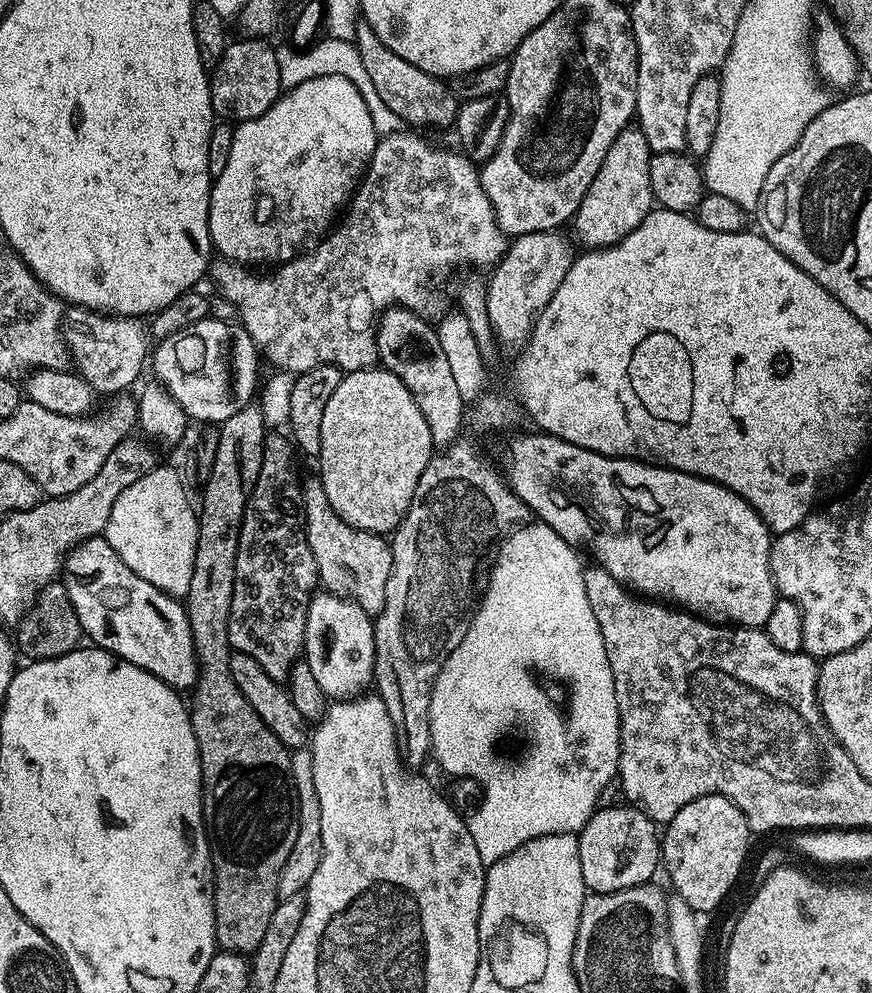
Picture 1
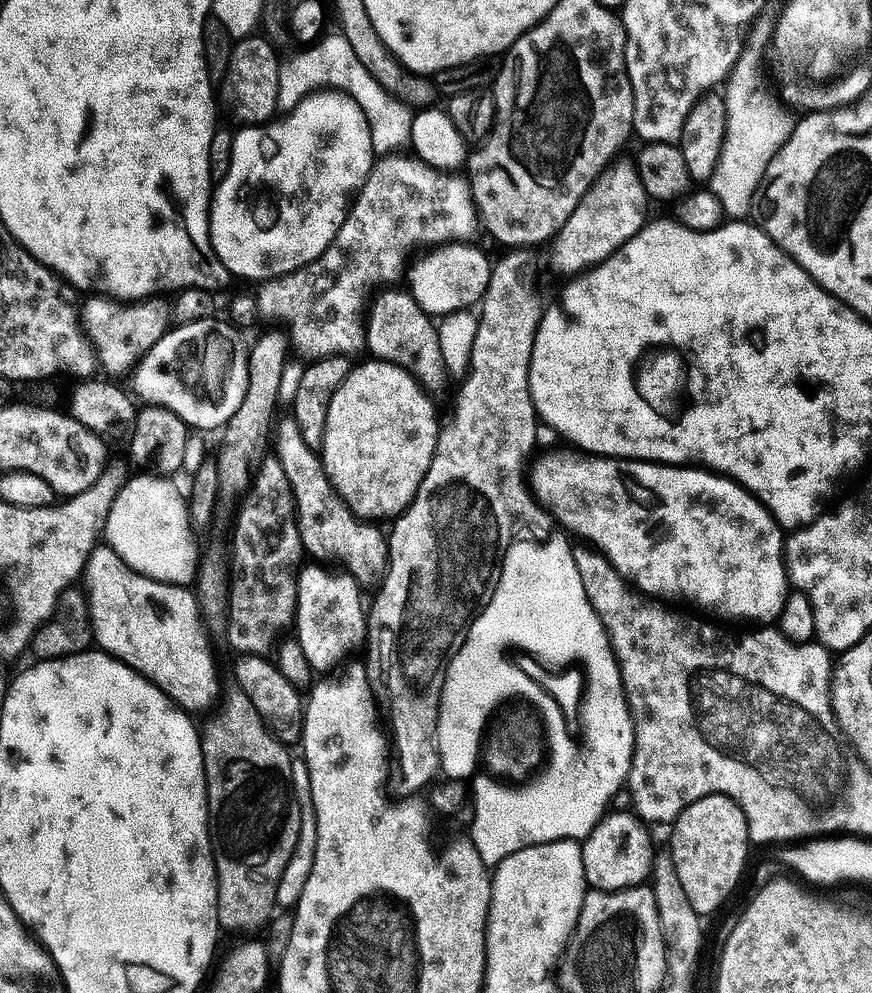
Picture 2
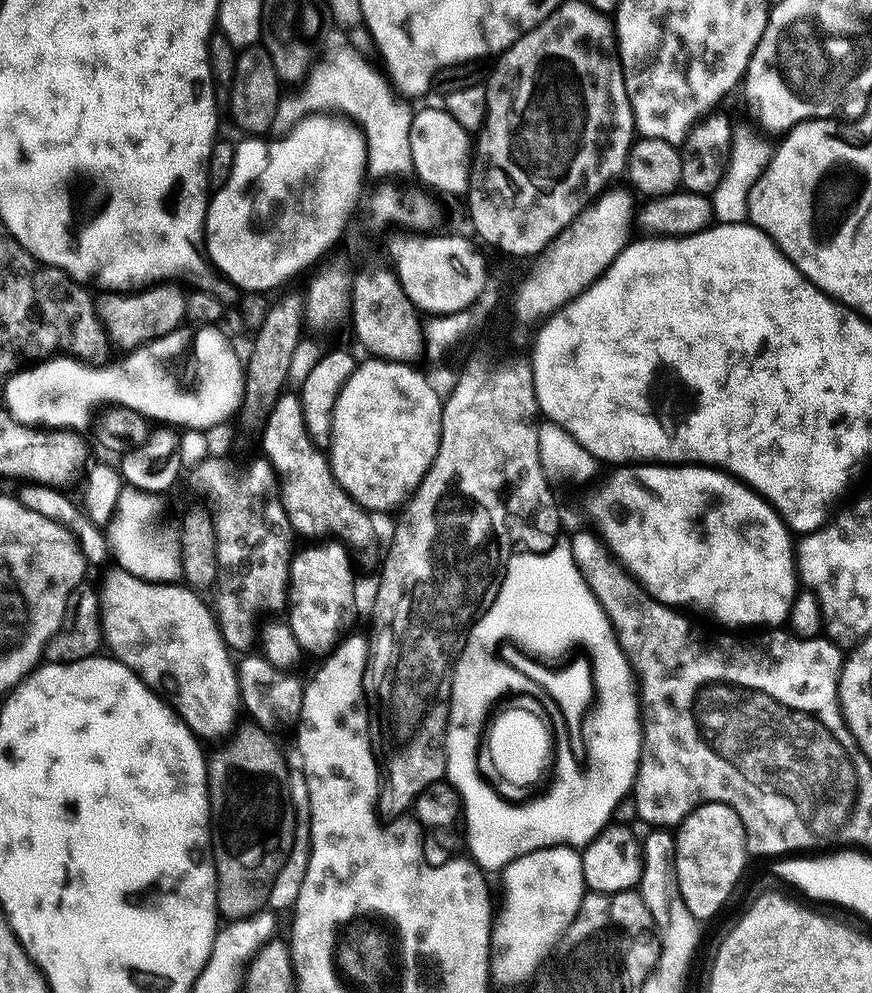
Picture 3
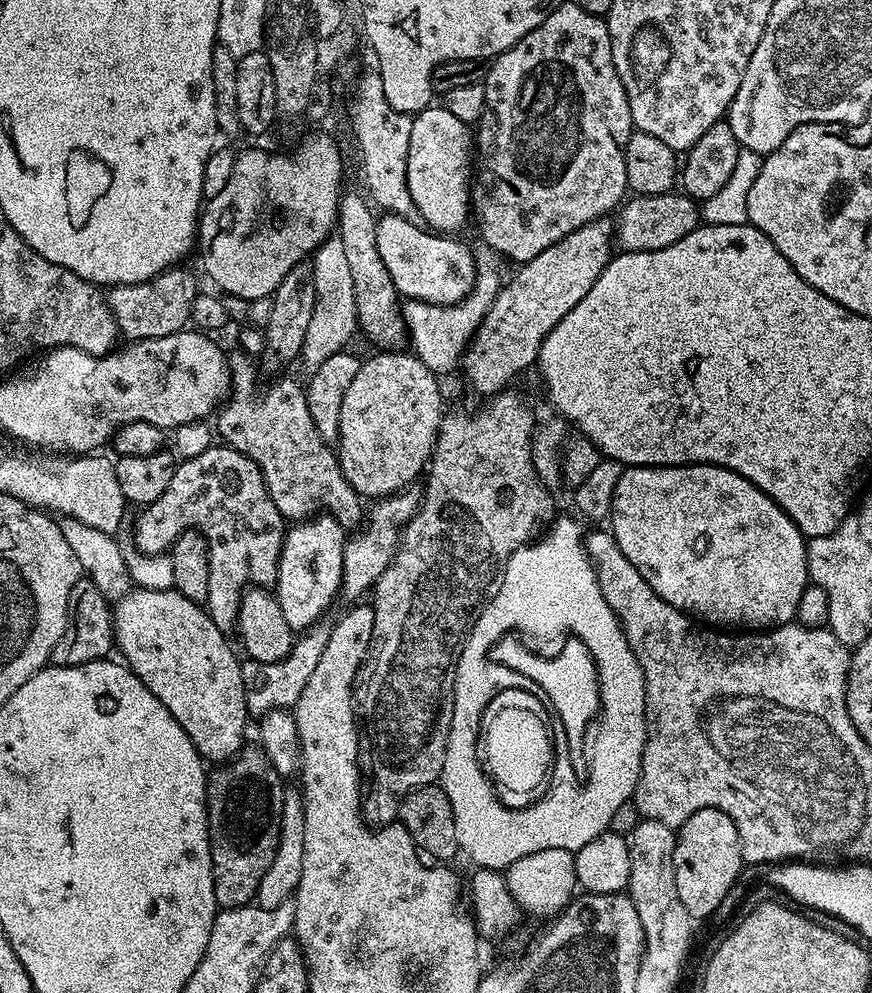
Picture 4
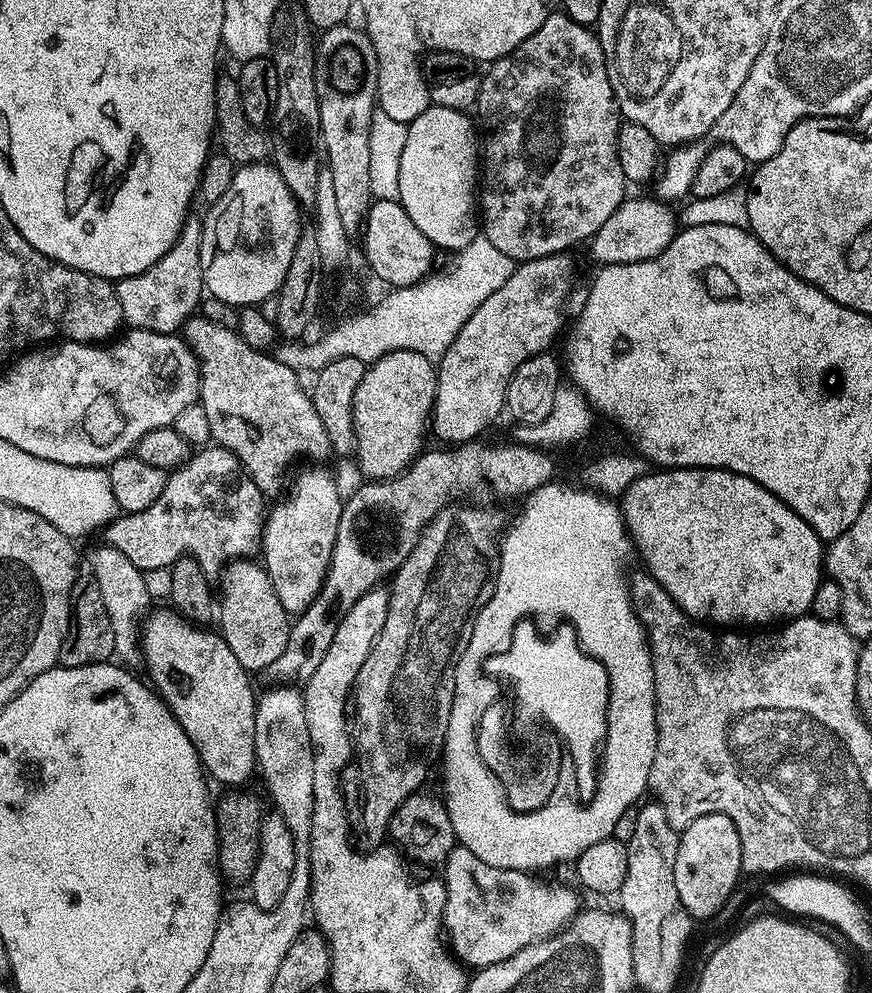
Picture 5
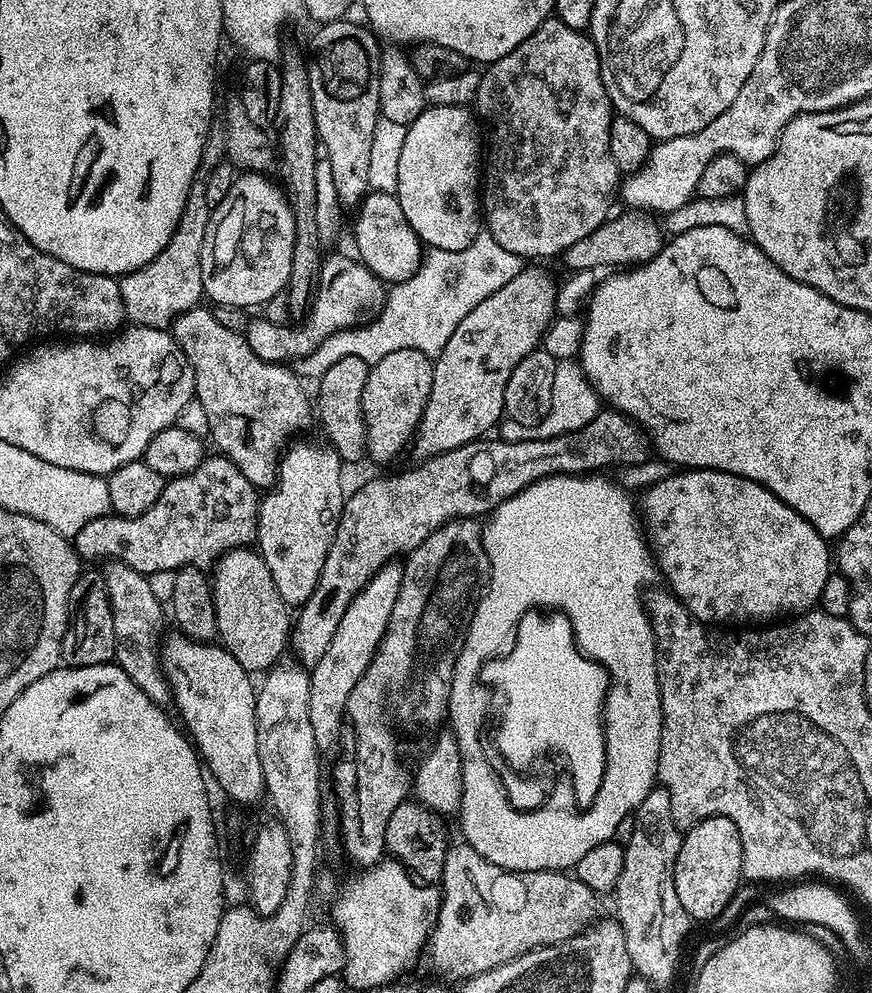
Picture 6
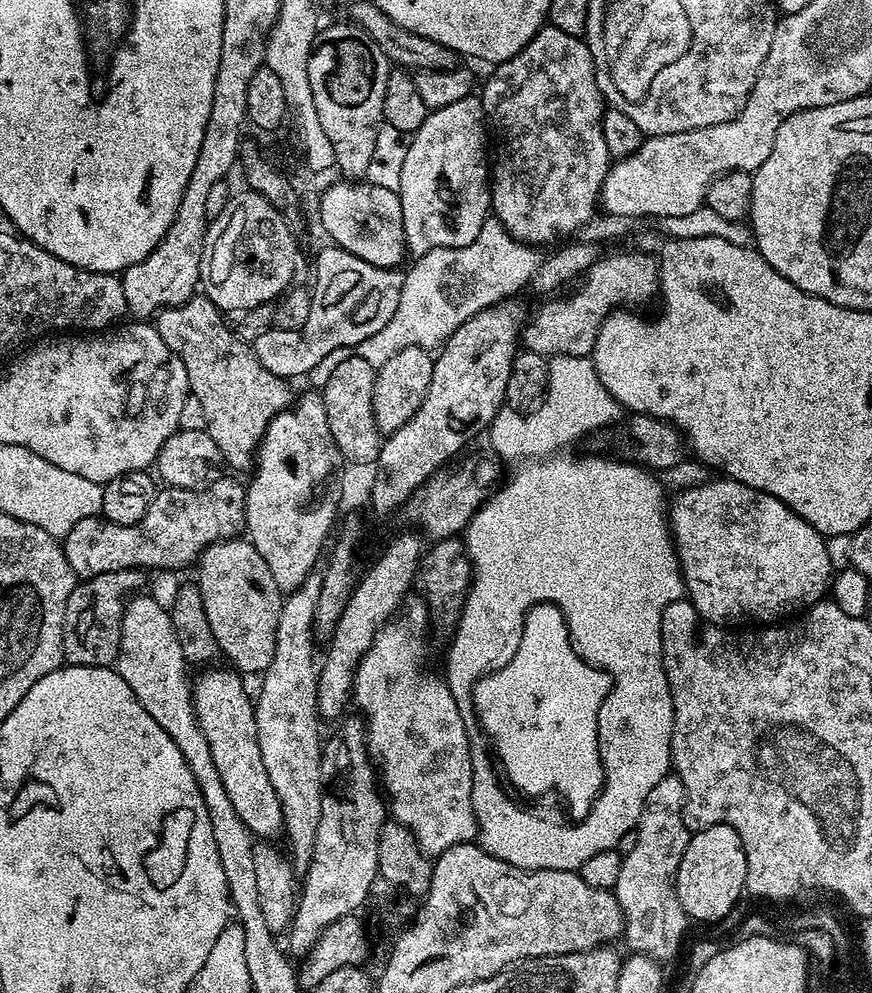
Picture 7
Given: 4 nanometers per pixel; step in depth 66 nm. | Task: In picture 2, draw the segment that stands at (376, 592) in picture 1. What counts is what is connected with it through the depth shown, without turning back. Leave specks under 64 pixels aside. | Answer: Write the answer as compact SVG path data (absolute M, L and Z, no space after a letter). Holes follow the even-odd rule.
M285 418L279 421L274 432L274 455L282 462L286 478L292 487L296 500L296 525L305 553L316 562L337 560L347 575L353 576L361 586L379 585L388 568L388 538L379 532L375 523L361 520L346 506L346 502L334 490L324 469L323 459L317 449L302 442L302 434L295 420Z

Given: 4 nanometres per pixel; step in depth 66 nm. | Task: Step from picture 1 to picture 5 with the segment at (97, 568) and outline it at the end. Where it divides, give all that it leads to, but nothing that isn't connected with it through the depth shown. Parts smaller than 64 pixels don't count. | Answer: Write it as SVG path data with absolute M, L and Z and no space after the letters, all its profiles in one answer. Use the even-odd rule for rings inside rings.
M165 606L142 624L139 651L148 667L151 687L190 738L205 773L213 781L228 784L224 786L245 785L242 783L258 768L254 742L258 696L252 693L250 674L234 658L224 637Z

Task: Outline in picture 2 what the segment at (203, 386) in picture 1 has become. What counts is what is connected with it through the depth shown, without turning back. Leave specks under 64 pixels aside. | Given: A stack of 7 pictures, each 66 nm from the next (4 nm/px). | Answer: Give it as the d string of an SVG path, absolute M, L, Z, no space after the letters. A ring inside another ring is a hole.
M209 318L206 320L195 320L189 324L180 324L164 333L164 337L158 342L154 342L152 349L147 352L134 369L134 377L136 376L136 392L144 399L143 403L148 406L165 408L174 414L178 414L178 418L182 418L182 422L188 425L189 429L202 430L198 428L216 428L223 429L224 423L230 418L230 414L234 414L234 410L238 410L238 406L242 406L242 397L246 395L246 382L248 381L248 348L246 340L242 337L241 329L233 326L227 319Z

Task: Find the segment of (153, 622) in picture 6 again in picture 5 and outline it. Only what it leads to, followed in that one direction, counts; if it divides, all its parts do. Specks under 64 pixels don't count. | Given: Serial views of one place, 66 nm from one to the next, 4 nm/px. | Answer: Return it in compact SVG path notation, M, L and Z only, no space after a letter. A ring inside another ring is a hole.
M109 544L94 547L88 554L88 564L93 572L90 572L92 579L99 588L102 595L102 604L106 607L107 617L110 618L111 629L114 632L115 655L126 664L130 664L135 656L139 655L138 624L135 624L138 617L151 603L152 597L146 590L144 573L140 568L134 566L130 558L127 558L120 550Z

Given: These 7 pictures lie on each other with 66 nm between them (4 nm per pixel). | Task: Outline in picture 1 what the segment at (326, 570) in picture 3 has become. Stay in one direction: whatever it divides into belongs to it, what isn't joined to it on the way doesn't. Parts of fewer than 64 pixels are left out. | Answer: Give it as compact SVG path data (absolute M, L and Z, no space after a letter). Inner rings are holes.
M320 590L308 603L302 658L310 666L325 697L336 700L355 698L373 683L376 675L376 626L358 602L346 596Z

